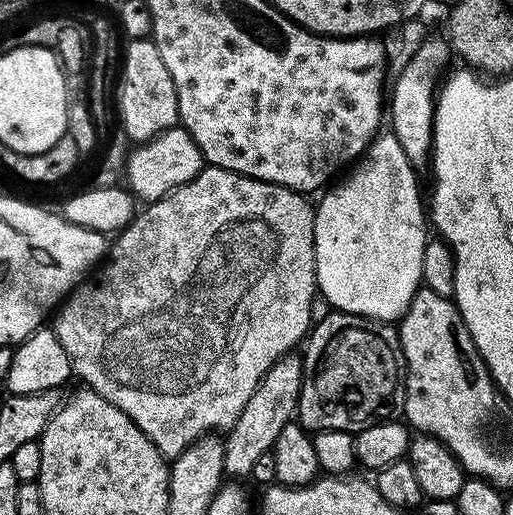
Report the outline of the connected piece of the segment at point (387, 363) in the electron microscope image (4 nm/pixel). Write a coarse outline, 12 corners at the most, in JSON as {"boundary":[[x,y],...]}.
{"boundary":[[331,310],[302,355],[297,422],[357,433],[404,387],[398,327]]}

